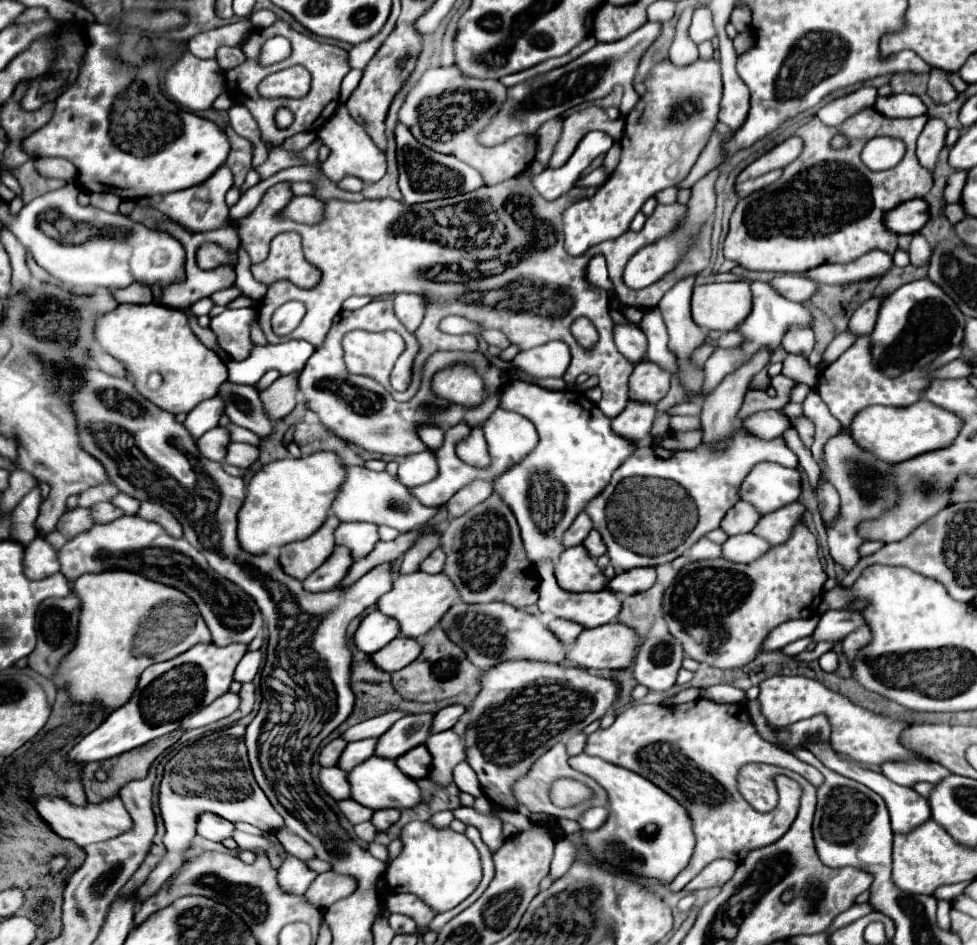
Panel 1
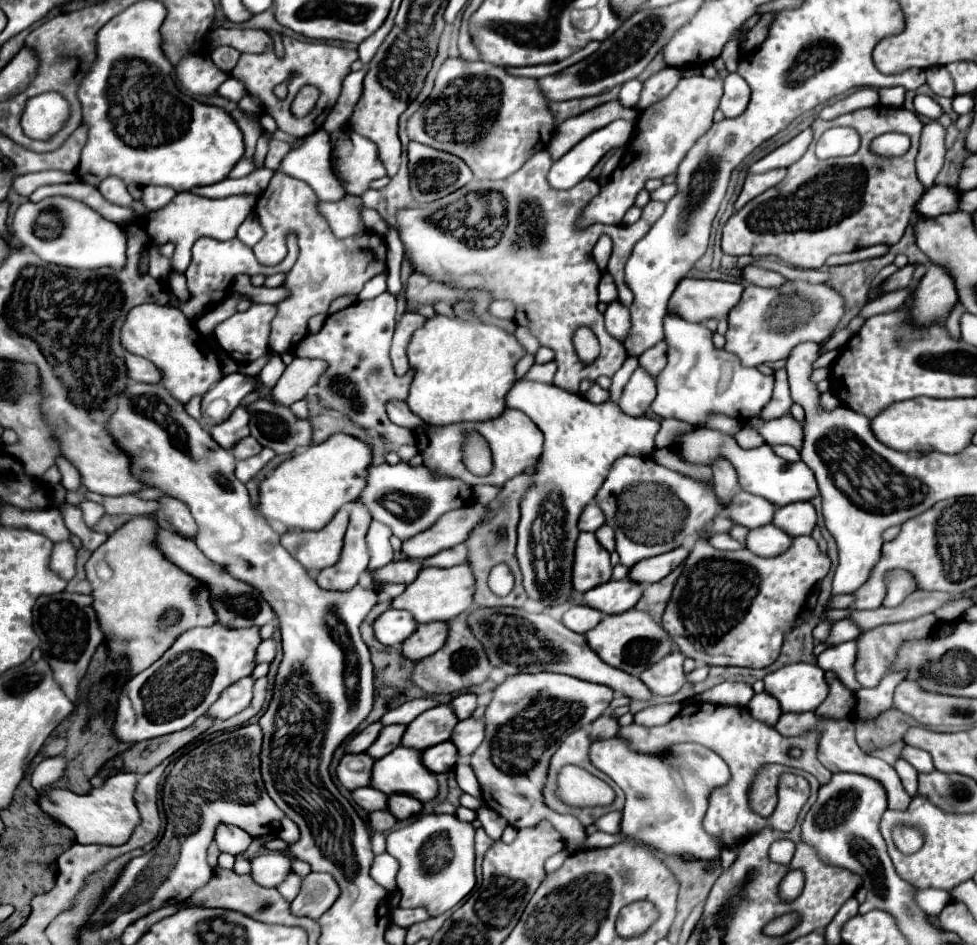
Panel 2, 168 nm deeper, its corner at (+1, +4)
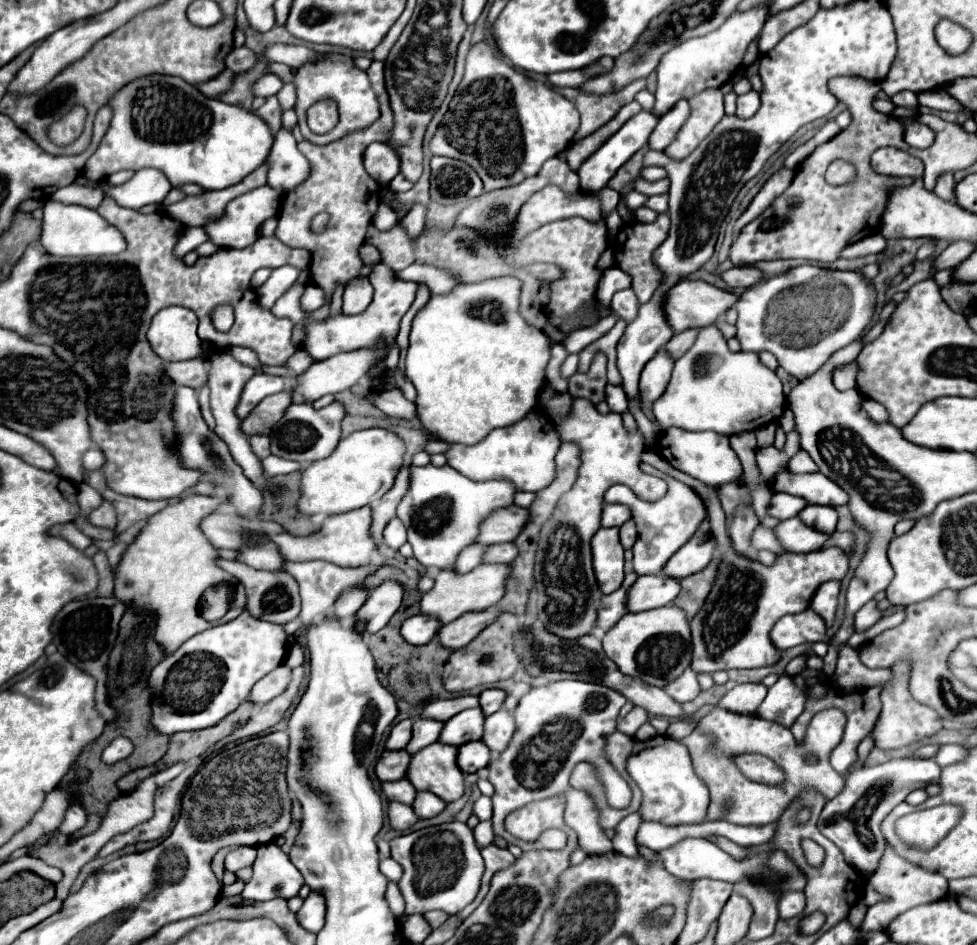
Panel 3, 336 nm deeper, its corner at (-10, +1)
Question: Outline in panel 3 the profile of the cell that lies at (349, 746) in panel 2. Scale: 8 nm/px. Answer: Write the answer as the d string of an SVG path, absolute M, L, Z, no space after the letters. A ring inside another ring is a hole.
M402 720L392 728L392 732L386 740L386 748L388 750L402 750L410 742L410 738L412 738L412 720Z

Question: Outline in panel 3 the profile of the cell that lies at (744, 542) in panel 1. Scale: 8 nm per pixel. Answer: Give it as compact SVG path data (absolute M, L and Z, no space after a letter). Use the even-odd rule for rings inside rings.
M788 518L780 522L774 530L786 552L814 552L820 550L830 538L826 532L804 524L800 518Z

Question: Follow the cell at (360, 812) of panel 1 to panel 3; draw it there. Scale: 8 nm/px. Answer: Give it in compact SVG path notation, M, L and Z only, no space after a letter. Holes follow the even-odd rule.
M406 778L396 780L396 782L384 782L384 792L386 792L388 800L396 800L396 802L404 802L404 804L412 804L416 798L416 788Z

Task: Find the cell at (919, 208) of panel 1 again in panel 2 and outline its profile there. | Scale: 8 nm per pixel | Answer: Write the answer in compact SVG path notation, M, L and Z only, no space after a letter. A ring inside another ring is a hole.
M933 185L915 203L915 213L919 217L943 215L957 209L957 199L959 199L957 189L945 189L941 185Z

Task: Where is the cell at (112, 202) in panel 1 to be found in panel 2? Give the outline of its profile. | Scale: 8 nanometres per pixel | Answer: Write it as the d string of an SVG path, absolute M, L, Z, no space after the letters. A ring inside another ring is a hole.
M105 179L105 181L101 181L99 191L101 191L101 195L103 195L107 201L111 201L111 203L135 207L135 201L133 201L133 197L129 195L129 191L127 191L127 187L125 187L123 181Z

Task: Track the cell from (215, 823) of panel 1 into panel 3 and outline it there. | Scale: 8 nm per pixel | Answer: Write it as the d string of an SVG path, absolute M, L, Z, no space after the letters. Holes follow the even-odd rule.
M240 846L236 850L232 850L226 860L224 860L224 868L228 872L238 872L240 868L248 868L254 864L254 858L256 858L256 848L250 848L250 846Z

